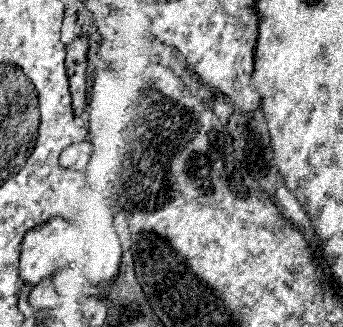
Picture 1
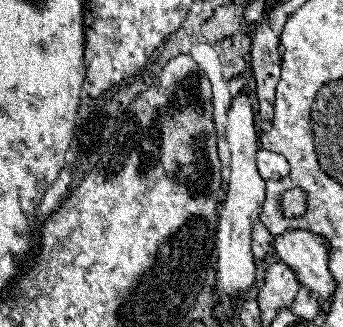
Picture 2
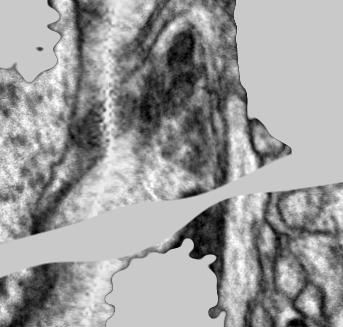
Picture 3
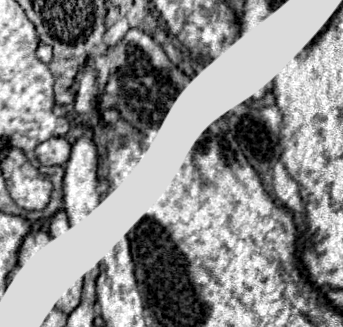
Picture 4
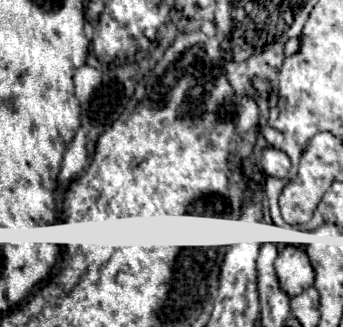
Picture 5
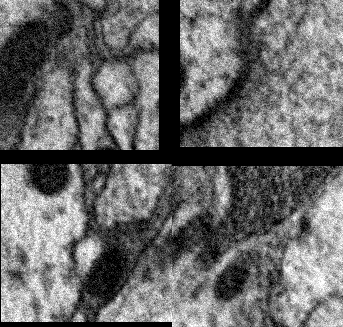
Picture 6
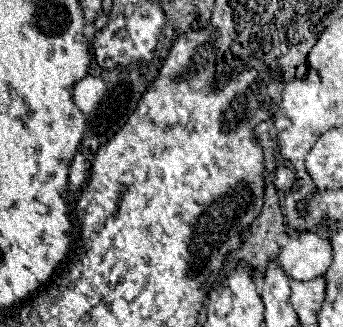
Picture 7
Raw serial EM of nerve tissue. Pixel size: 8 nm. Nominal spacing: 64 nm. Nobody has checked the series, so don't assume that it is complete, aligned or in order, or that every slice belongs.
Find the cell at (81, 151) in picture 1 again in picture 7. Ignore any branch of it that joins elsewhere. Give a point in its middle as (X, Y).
(284, 178)

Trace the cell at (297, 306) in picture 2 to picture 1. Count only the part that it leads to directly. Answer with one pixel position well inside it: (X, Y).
(42, 298)

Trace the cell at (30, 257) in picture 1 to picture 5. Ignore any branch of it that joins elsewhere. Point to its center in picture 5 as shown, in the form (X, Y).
(341, 273)

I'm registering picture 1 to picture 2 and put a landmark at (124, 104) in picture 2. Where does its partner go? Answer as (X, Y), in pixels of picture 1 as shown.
(217, 111)

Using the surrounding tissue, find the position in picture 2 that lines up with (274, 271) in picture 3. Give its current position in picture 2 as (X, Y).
(270, 272)

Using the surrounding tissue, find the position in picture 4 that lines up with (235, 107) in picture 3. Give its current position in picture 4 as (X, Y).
(88, 123)

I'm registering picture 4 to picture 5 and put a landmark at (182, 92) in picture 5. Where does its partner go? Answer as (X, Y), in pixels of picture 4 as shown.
(146, 87)

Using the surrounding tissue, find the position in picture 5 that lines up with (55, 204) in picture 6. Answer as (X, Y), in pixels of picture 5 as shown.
(55, 27)

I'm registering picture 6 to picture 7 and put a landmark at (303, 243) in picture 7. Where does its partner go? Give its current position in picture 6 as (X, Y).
(119, 66)

